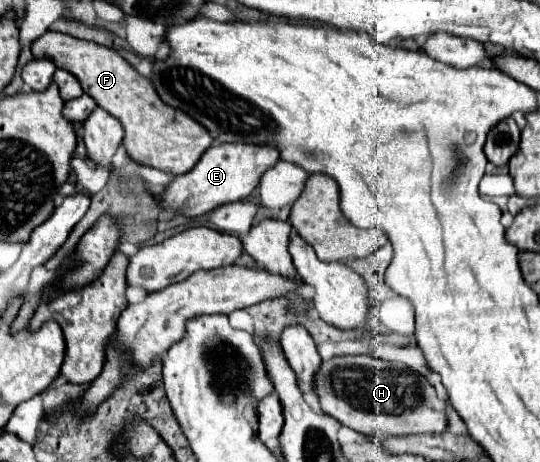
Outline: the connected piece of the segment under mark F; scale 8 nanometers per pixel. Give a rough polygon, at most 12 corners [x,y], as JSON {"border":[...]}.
{"border":[[47,31],[33,59],[71,71],[121,121],[129,157],[191,171],[213,135],[121,55]]}

